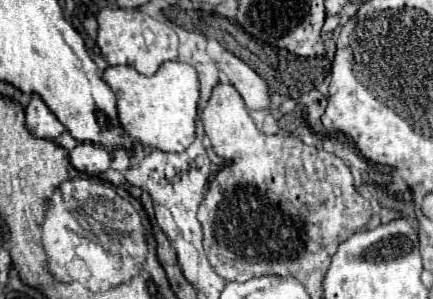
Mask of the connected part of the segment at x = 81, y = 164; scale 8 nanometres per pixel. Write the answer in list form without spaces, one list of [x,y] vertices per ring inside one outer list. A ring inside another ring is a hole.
[[[78,144],[72,152],[70,152],[70,164],[78,170],[78,172],[84,172],[84,174],[102,174],[104,170],[110,168],[112,164],[112,158],[108,156],[106,150],[100,150],[100,146],[94,146],[94,144]]]

